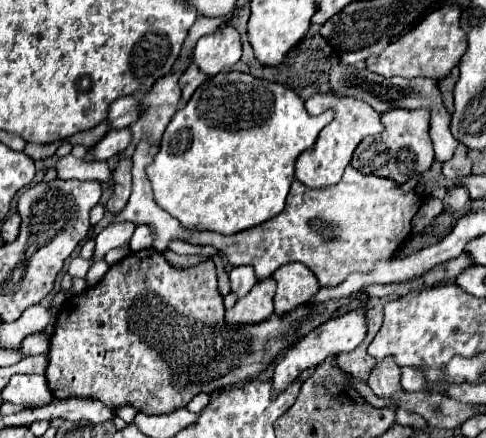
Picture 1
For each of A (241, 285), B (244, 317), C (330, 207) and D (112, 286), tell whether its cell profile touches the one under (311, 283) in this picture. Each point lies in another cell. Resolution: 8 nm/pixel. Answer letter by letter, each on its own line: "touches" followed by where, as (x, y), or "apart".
A: apart
B: touches (274, 293)
C: touches (300, 263)
D: touches (287, 313)

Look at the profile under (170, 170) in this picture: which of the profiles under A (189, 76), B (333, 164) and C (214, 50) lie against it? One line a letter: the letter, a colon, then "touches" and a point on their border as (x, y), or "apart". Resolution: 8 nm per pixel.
A: touches (196, 89)
B: touches (318, 134)
C: touches (220, 71)

